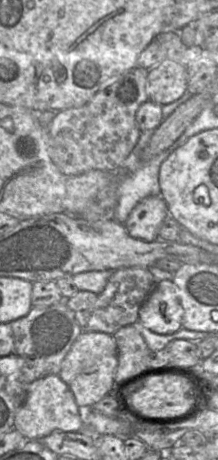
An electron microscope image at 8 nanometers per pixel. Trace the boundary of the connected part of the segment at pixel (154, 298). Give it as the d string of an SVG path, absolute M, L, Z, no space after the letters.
M171 280L158 281L139 310L139 321L157 334L172 334L182 327L183 308L177 286Z

